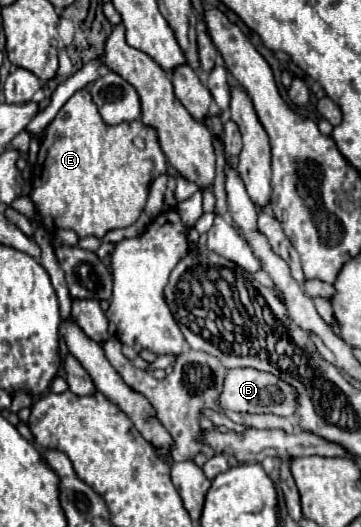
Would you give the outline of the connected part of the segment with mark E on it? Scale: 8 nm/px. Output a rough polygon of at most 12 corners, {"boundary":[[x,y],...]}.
{"boundary":[[83,88],[45,128],[39,226],[101,240],[139,218],[167,160]]}

